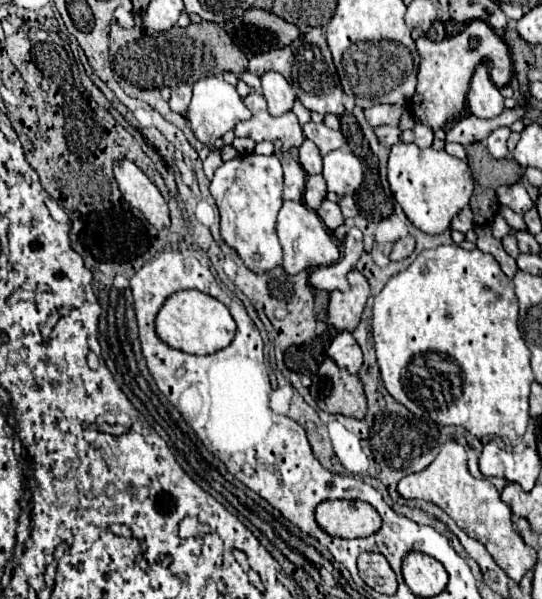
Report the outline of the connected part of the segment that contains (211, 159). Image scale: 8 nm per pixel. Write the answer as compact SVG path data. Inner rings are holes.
M212 151L212 153L204 159L204 173L206 173L206 177L208 177L208 179L212 179L214 171L216 171L222 163L224 163L224 161L222 161L220 153L218 153L218 151Z

